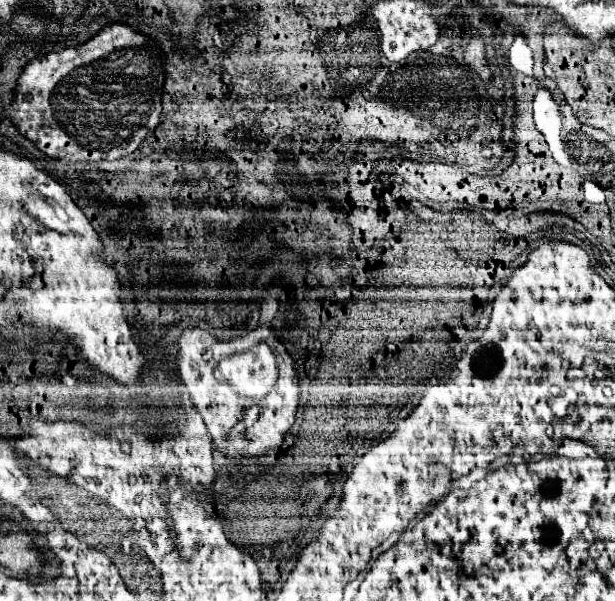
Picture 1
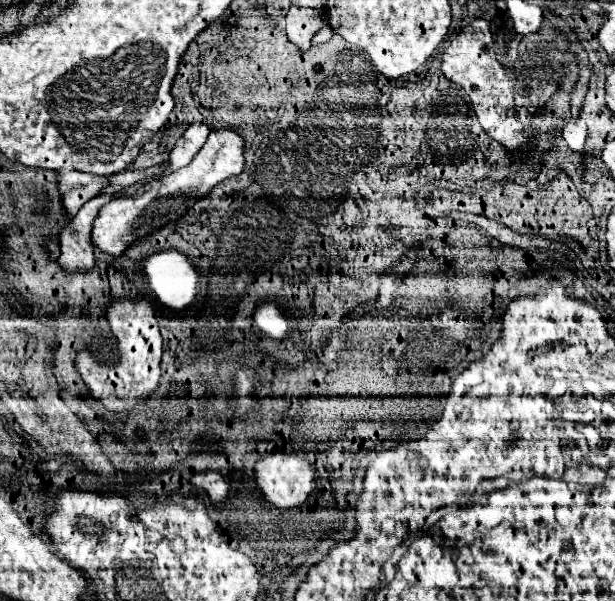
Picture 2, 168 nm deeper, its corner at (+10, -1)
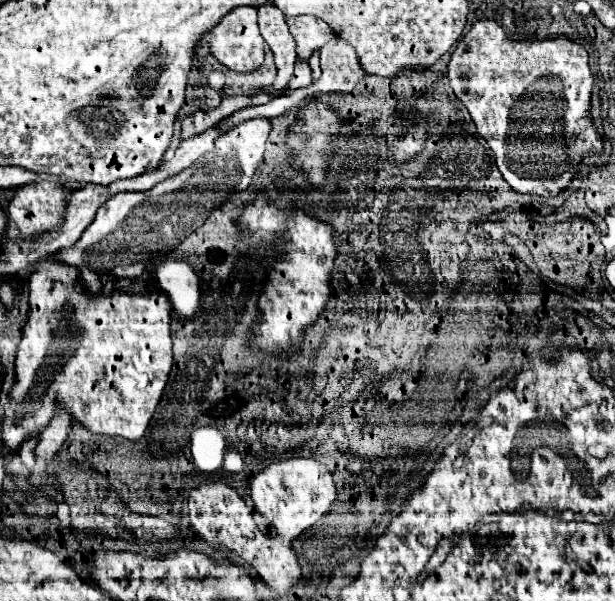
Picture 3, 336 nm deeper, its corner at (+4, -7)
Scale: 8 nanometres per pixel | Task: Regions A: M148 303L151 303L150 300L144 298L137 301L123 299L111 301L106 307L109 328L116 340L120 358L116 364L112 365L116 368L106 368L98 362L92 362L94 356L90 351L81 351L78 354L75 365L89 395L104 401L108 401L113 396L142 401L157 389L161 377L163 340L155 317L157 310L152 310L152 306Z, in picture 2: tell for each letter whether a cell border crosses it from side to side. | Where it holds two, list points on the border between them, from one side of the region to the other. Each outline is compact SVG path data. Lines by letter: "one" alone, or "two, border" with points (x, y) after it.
A: one

